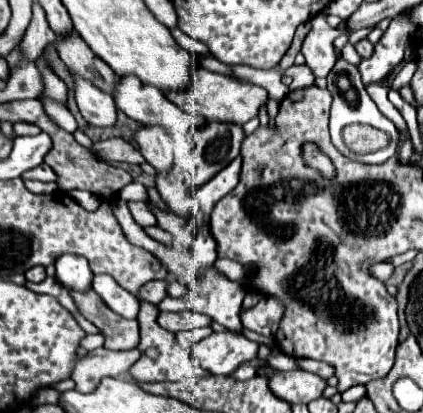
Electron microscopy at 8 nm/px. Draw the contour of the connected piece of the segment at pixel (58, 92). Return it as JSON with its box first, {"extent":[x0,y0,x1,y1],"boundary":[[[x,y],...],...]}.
{"extent":[38,57,66,103],"boundary":[[[44,57],[38,59],[38,69],[42,71],[42,77],[44,77],[44,83],[46,83],[46,89],[44,89],[44,93],[40,95],[40,99],[48,95],[48,97],[64,103],[64,101],[66,101],[66,85],[64,85],[62,79],[58,79],[58,77],[48,69],[48,65],[44,63]]]}

